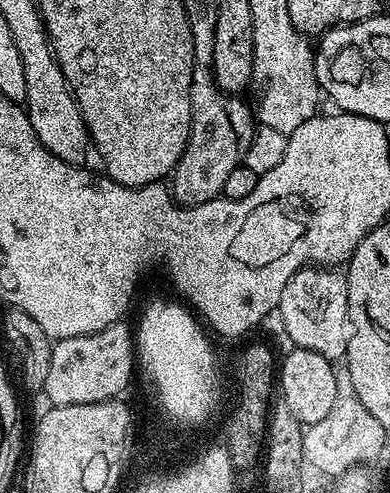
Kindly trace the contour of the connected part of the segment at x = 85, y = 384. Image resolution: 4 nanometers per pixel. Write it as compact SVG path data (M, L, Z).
M108 325L98 333L63 339L53 345L43 393L49 396L50 406L110 401L128 387L133 373L135 377L134 334L130 326Z

